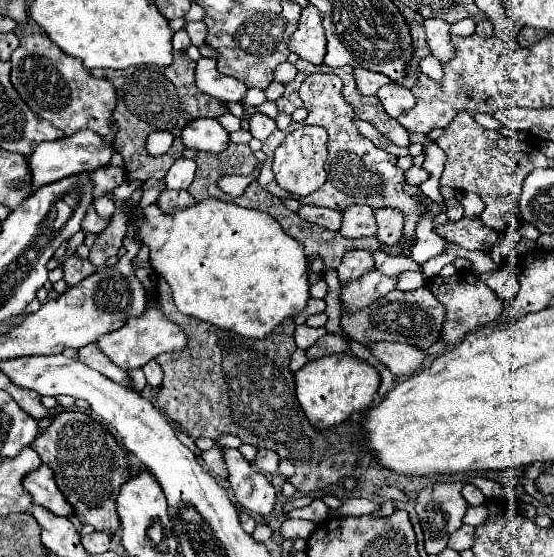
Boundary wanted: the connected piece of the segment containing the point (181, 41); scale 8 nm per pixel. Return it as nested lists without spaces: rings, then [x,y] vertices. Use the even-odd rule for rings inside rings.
[[[184,29],[177,31],[172,38],[172,45],[174,50],[185,51],[190,47],[190,38]]]

